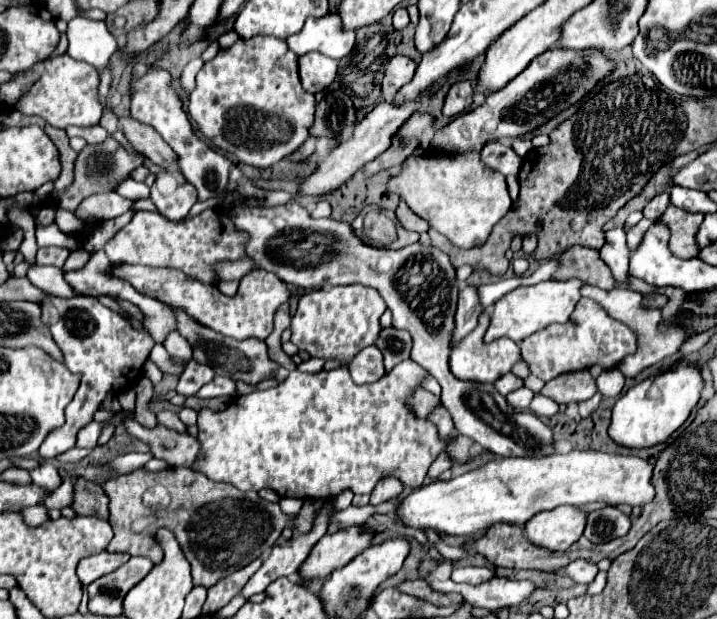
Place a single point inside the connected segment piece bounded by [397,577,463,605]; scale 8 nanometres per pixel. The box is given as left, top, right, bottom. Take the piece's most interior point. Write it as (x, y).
(420, 588)

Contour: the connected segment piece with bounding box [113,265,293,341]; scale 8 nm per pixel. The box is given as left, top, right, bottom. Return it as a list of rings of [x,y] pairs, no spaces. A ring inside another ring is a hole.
[[[123,265],[123,267],[113,267],[113,275],[129,281],[141,293],[147,293],[175,307],[183,307],[199,323],[215,329],[217,333],[233,337],[237,341],[249,339],[249,337],[267,339],[267,335],[273,331],[273,317],[277,309],[283,303],[287,303],[293,295],[289,283],[283,283],[283,279],[277,279],[275,273],[261,271],[261,269],[253,269],[249,275],[245,275],[233,297],[223,295],[217,289],[217,285],[199,283],[197,279],[183,275],[183,271],[167,269],[167,267],[161,269],[161,267],[143,267],[143,265]]]

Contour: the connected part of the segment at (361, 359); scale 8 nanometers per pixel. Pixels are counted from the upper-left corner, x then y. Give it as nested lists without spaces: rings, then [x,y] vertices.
[[[367,347],[363,349],[349,365],[349,371],[351,371],[351,377],[355,383],[373,383],[377,381],[383,373],[385,373],[385,367],[383,367],[383,353],[379,351],[379,347]]]

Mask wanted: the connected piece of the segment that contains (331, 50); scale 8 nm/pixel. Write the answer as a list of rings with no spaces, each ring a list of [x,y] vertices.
[[[331,11],[325,17],[307,19],[305,27],[287,39],[287,45],[295,55],[319,51],[331,59],[343,59],[351,53],[355,39],[357,31],[343,31],[339,13]]]

